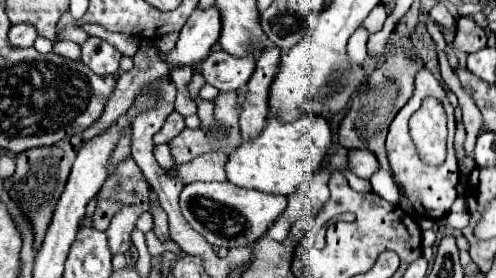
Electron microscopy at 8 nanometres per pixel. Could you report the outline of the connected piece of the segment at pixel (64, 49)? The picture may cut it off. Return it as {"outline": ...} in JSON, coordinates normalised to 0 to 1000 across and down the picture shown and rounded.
{"outline":[[[117,147],[109,155],[109,183],[133,212],[161,212],[161,162],[145,147]]]}

